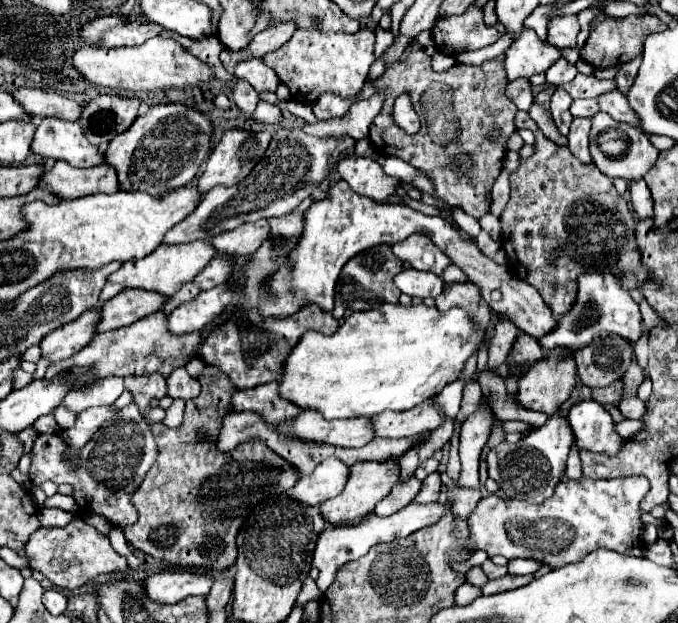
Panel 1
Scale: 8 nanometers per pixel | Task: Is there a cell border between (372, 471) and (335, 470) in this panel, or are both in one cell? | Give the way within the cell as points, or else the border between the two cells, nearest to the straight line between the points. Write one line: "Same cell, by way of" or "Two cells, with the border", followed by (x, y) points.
Two cells, with the border (318, 506), (333, 497), (337, 497), (345, 488), (346, 478), (349, 476), (349, 466)

